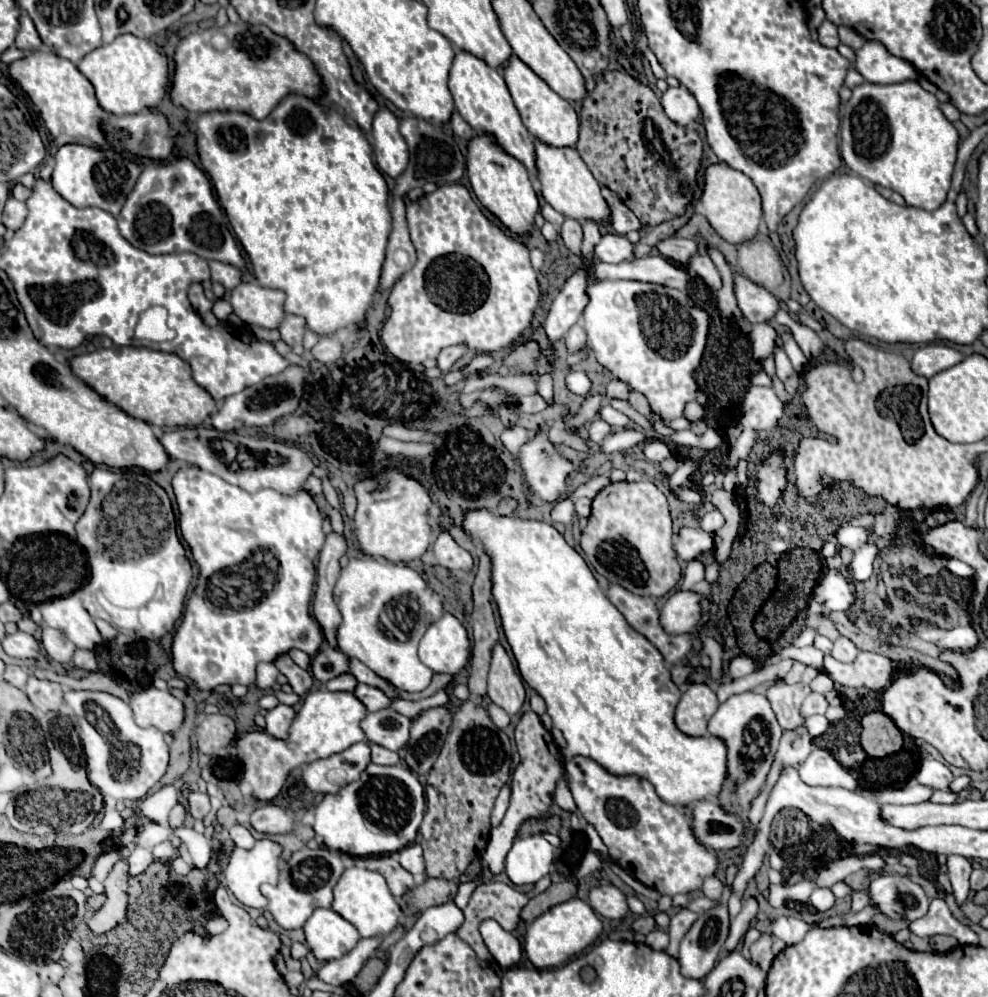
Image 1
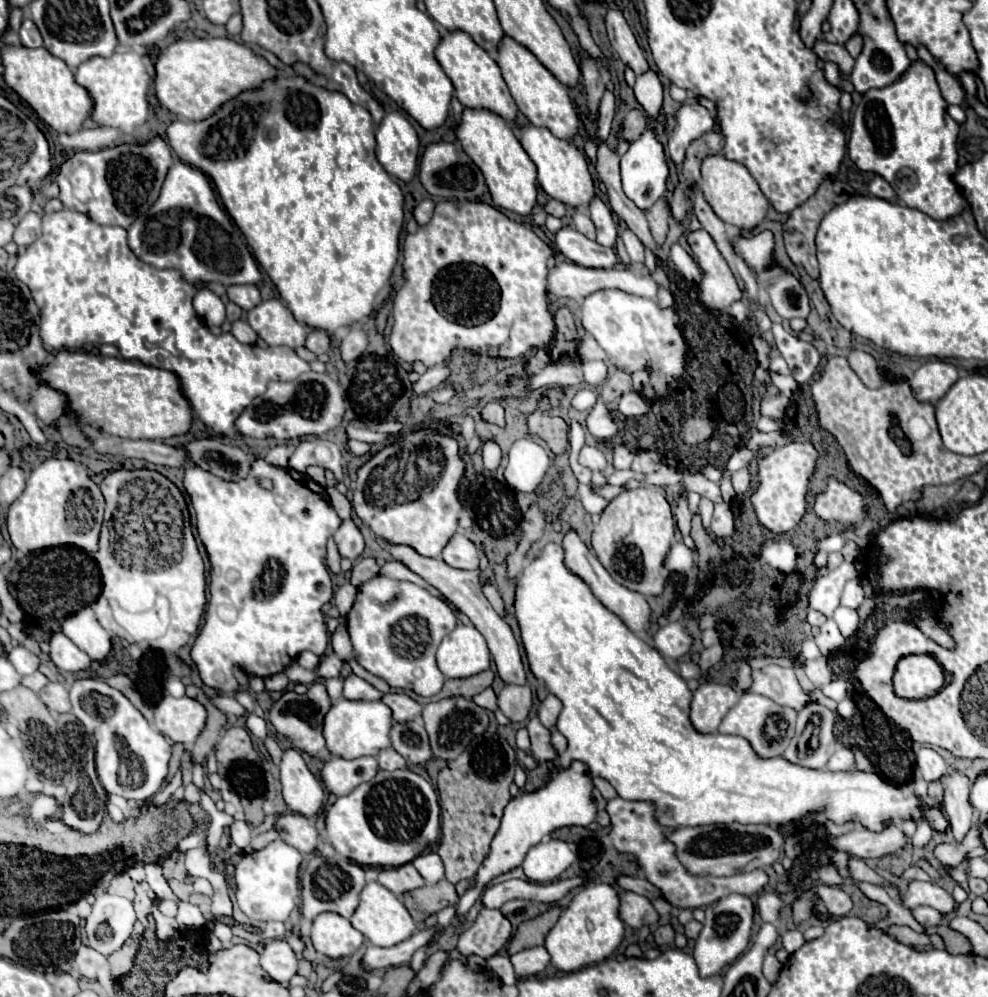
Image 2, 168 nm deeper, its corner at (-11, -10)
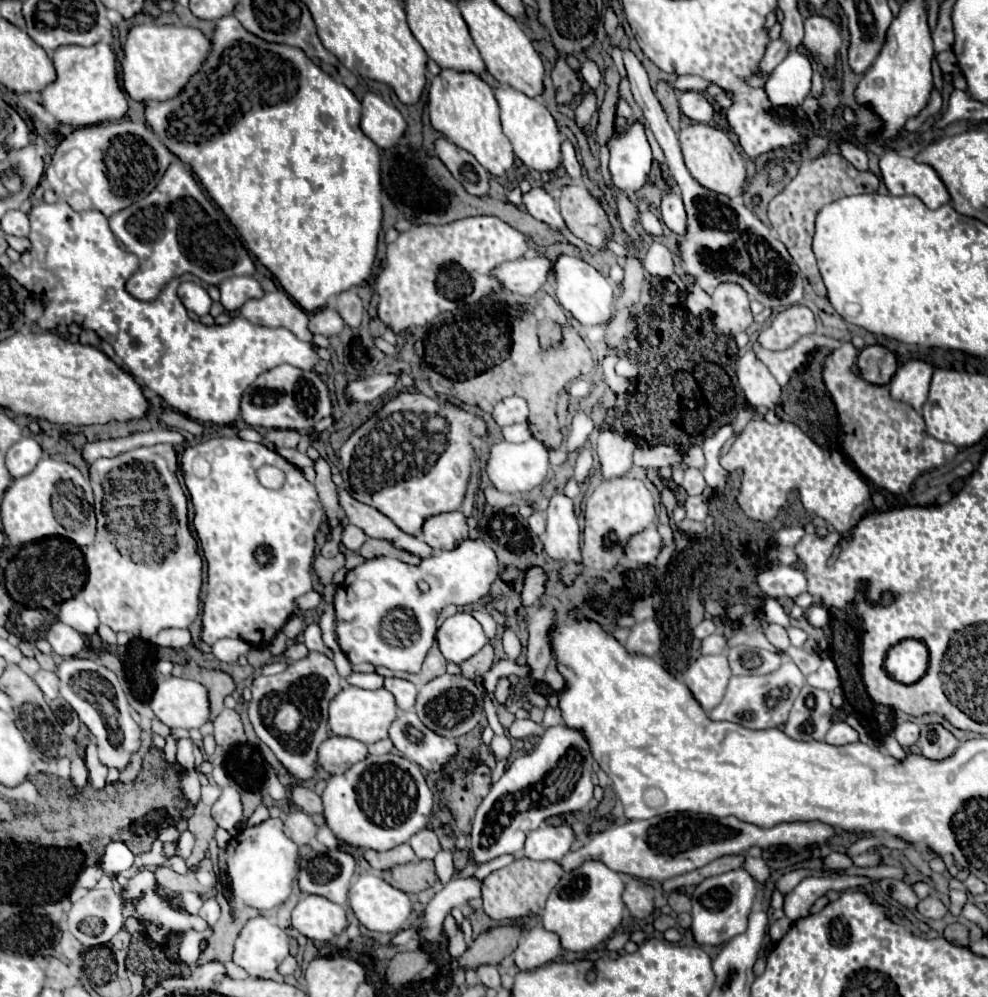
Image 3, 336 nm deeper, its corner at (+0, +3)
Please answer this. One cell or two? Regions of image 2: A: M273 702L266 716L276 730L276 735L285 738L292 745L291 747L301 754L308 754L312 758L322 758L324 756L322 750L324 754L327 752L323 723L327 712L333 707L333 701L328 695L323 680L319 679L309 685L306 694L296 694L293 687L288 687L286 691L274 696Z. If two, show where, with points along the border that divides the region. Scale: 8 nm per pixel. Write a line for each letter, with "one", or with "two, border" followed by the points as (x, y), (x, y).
A: one

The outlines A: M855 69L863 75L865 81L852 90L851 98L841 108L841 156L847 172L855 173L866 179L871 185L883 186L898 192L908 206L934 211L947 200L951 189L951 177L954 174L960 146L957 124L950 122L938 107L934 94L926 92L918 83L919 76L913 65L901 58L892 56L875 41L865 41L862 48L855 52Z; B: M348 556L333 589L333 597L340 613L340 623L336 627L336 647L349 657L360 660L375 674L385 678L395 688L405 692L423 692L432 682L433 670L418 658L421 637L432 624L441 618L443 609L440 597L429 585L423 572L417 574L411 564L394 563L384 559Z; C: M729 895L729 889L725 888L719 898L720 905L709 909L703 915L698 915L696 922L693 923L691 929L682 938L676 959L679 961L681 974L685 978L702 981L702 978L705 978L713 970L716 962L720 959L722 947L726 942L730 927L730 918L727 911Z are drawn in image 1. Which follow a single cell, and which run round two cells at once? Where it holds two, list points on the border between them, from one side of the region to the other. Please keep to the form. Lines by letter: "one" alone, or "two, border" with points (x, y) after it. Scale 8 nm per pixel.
A: two, border (866, 82), (871, 81), (880, 84), (900, 83), (909, 80), (917, 82)
B: one
C: one

